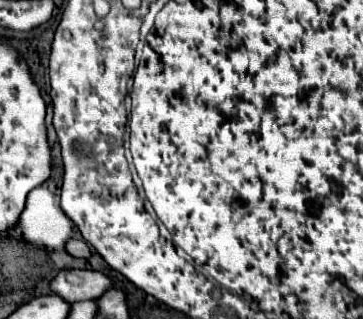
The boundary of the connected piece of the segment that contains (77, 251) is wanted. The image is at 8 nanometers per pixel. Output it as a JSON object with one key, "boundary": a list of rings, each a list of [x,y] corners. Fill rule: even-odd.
{"boundary":[[[71,238],[67,242],[67,252],[75,258],[91,258],[91,248],[87,246],[85,240],[77,240],[77,238]]]}

